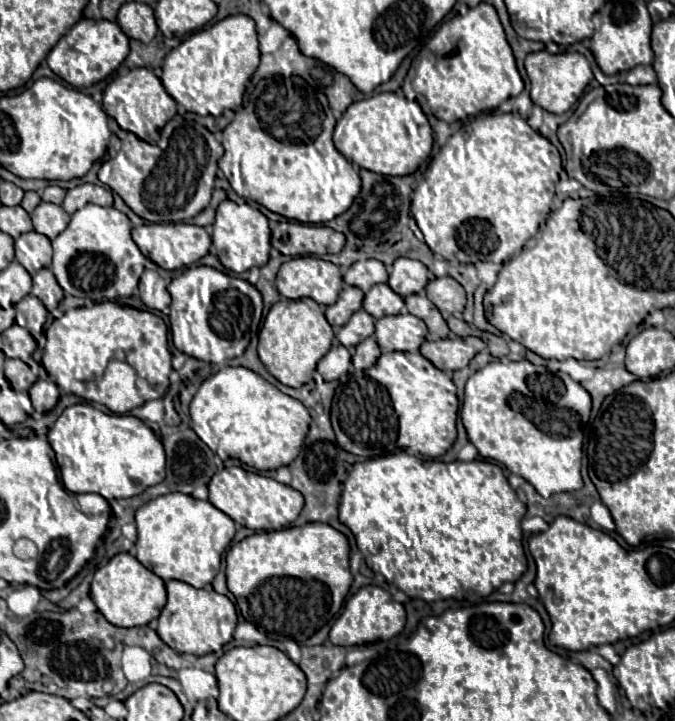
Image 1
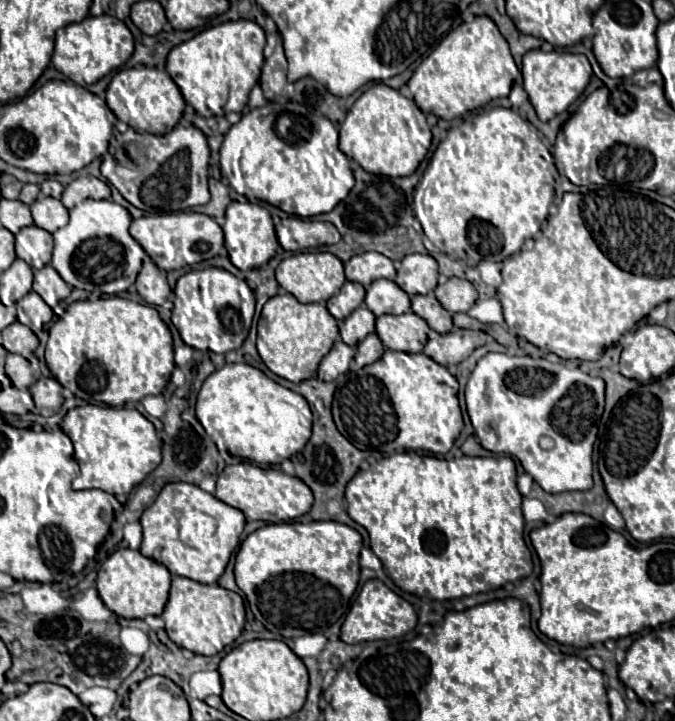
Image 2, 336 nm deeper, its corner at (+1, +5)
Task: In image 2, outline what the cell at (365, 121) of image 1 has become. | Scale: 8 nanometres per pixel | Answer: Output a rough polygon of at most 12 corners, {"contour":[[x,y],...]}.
{"contour":[[378,83],[340,127],[374,175],[412,175],[432,133],[416,103]]}

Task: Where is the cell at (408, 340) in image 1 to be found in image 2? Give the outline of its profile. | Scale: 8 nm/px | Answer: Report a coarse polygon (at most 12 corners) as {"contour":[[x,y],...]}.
{"contour":[[416,313],[380,315],[384,349],[420,353],[428,323]]}

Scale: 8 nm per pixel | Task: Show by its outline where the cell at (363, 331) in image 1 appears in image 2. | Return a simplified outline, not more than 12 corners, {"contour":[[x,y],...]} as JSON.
{"contour":[[358,307],[340,325],[346,345],[374,333],[374,313]]}

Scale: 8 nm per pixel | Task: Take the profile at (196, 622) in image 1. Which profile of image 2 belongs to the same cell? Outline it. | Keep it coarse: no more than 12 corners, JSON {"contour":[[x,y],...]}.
{"contour":[[174,577],[168,637],[216,655],[244,629],[238,593]]}

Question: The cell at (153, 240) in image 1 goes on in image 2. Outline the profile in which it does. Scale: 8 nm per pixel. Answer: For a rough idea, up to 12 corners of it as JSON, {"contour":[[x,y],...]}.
{"contour":[[204,213],[144,215],[130,235],[162,271],[216,257]]}

